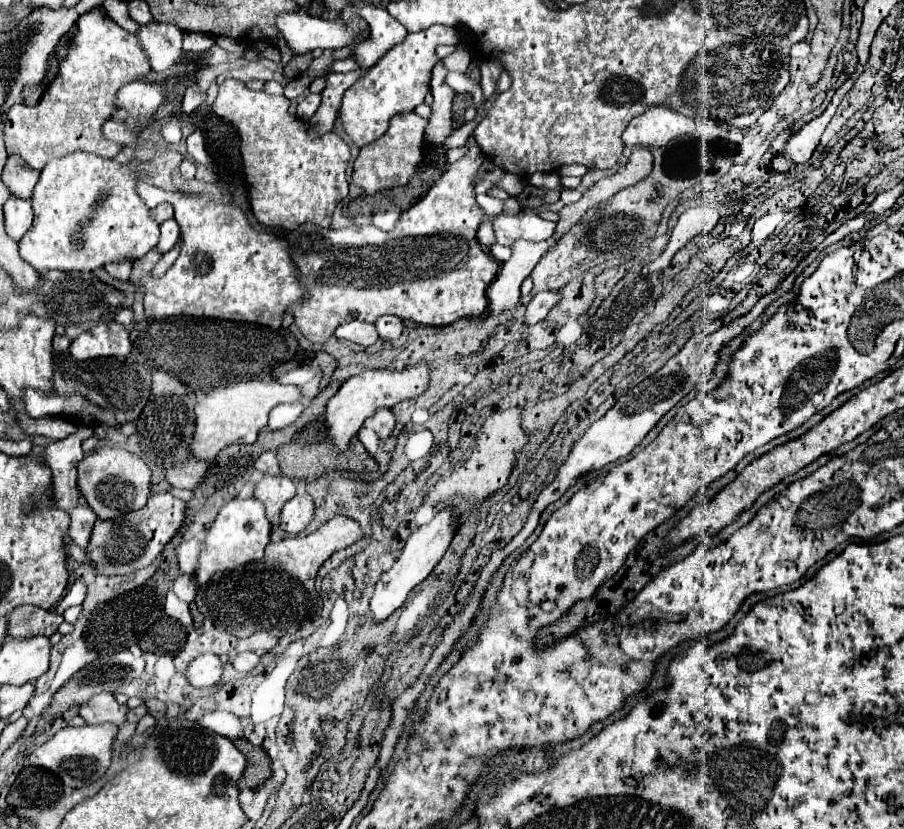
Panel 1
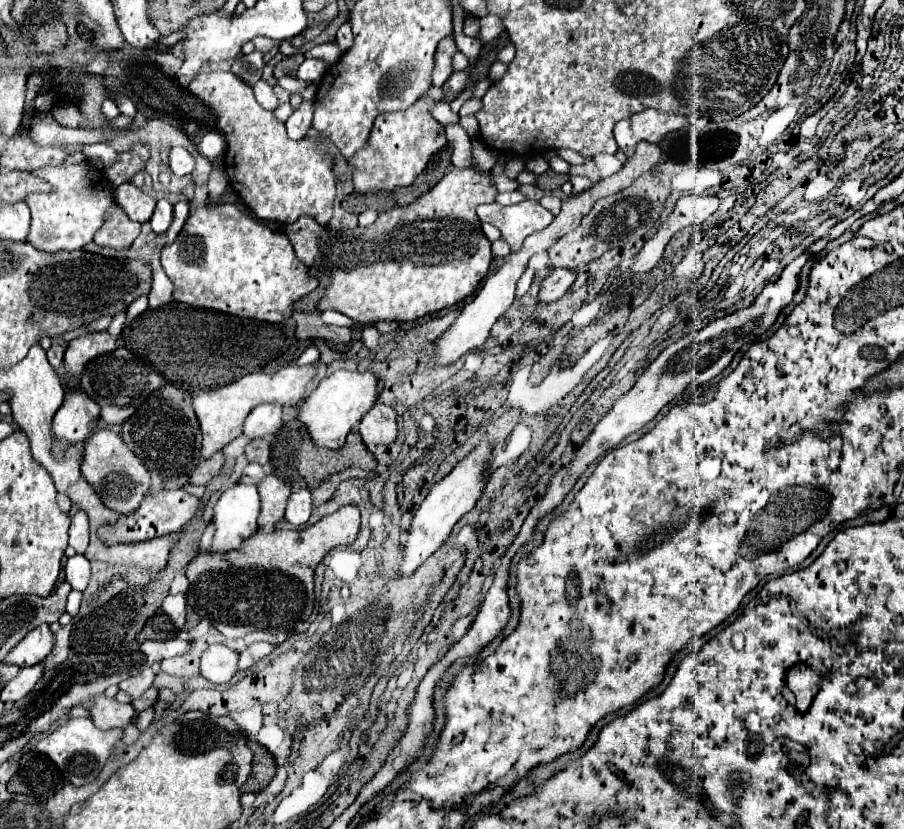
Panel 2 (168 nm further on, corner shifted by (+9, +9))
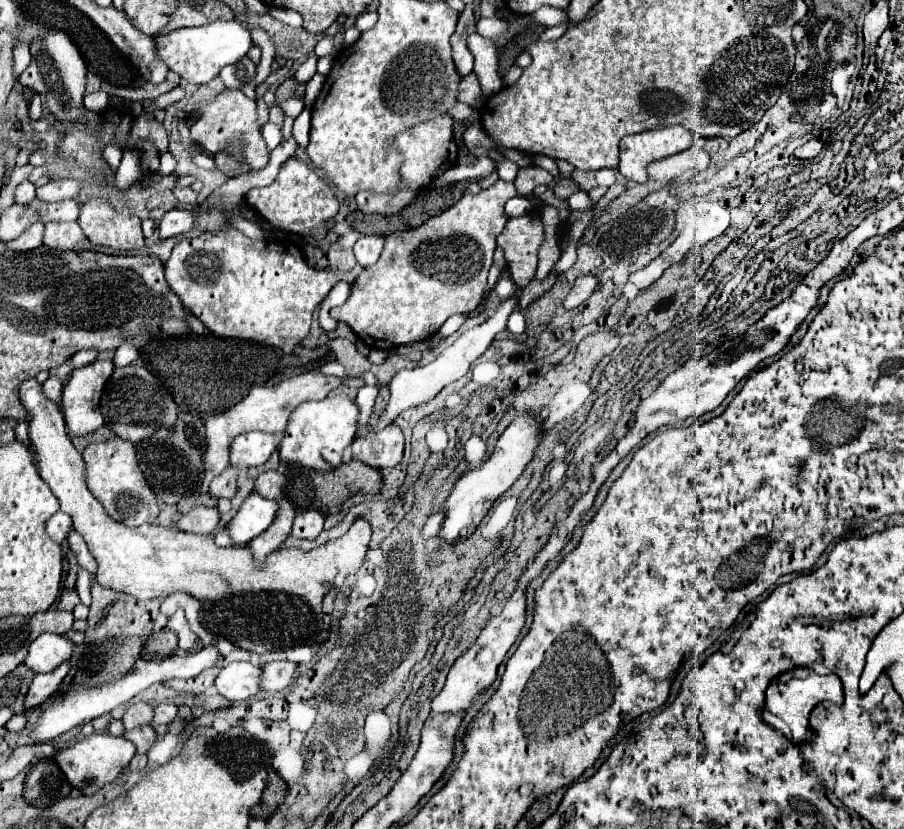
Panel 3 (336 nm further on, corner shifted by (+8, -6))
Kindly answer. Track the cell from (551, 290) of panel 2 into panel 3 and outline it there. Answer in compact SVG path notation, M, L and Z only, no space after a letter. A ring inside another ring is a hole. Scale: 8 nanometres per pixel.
M583 275L583 277L579 277L579 279L575 281L571 293L569 293L569 295L565 297L565 301L563 301L565 309L575 309L575 307L581 305L585 299L589 299L591 293L597 289L597 283L599 283L599 279L597 279L595 275Z

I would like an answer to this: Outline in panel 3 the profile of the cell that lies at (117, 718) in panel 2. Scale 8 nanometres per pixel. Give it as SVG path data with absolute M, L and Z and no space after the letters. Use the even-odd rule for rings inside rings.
M145 725L145 727L139 727L139 729L127 731L127 733L125 733L125 737L127 737L127 739L131 739L131 741L135 743L137 751L139 751L139 753L143 753L143 755L147 755L149 747L151 747L151 745L155 743L155 739L157 739L155 729L153 729L151 725Z

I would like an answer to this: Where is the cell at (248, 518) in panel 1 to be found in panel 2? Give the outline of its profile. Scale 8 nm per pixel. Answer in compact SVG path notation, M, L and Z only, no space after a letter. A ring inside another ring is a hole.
M234 484L224 490L214 506L212 524L216 526L210 552L240 550L256 530L260 498L254 484Z

